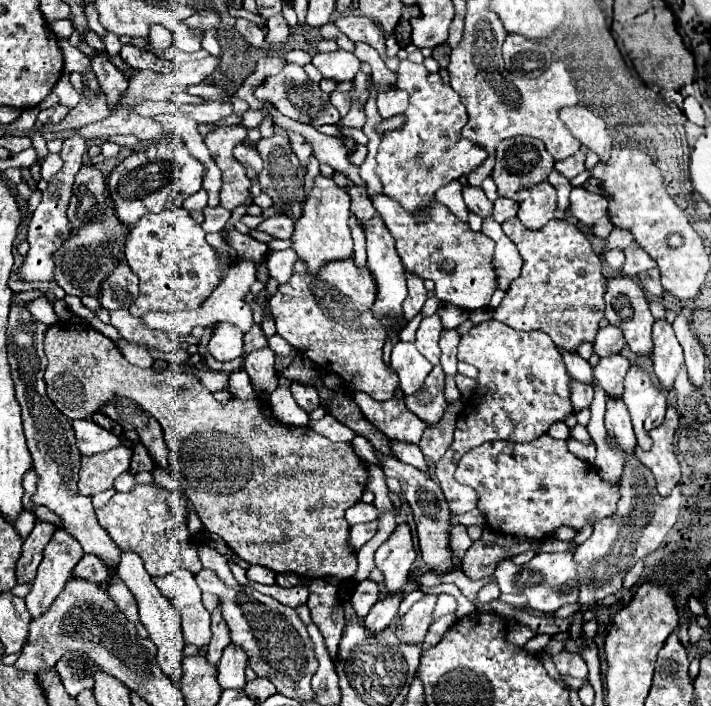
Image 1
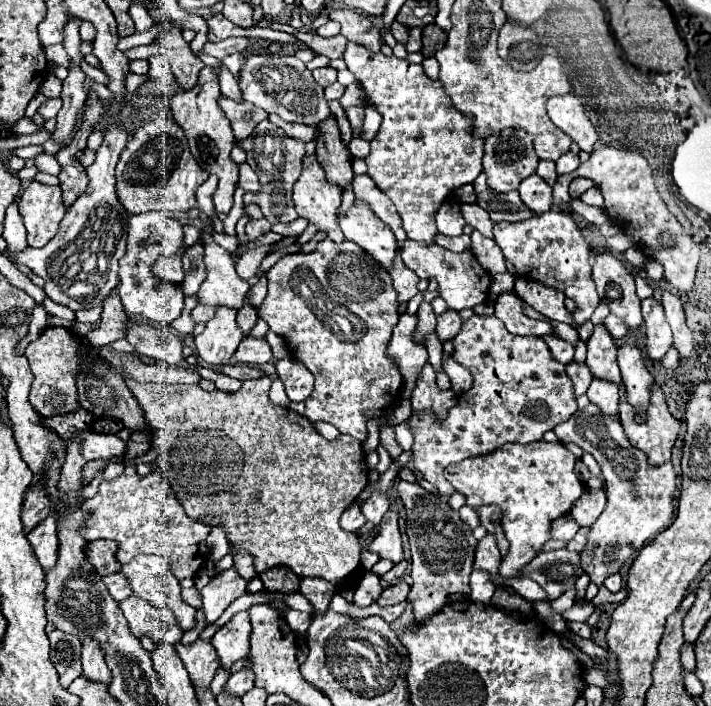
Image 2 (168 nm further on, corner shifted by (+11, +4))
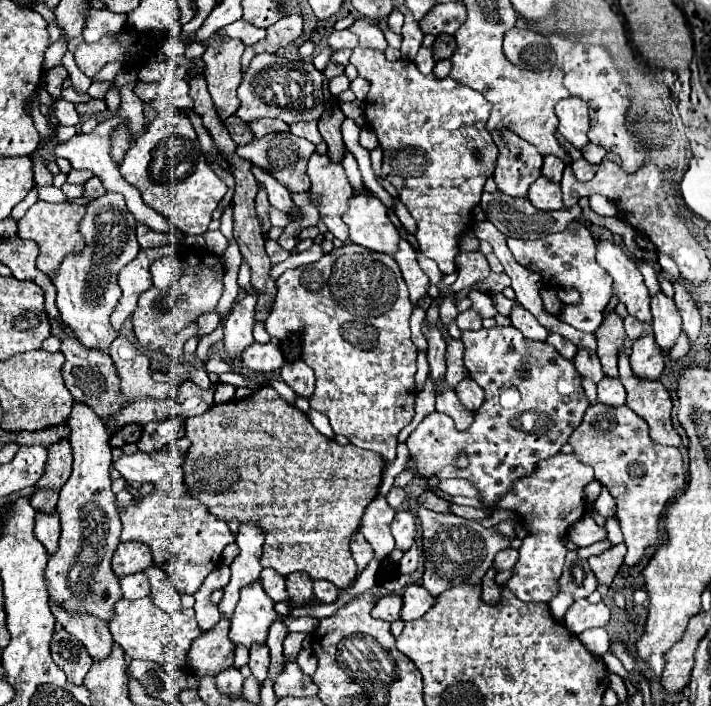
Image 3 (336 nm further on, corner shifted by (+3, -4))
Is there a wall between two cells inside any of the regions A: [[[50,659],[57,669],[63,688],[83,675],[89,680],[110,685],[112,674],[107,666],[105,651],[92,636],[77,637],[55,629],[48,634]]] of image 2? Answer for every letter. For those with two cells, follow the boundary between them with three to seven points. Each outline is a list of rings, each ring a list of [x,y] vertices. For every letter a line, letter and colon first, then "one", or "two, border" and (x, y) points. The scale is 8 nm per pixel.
A: two, border (80, 637), (80, 656), (82, 674)

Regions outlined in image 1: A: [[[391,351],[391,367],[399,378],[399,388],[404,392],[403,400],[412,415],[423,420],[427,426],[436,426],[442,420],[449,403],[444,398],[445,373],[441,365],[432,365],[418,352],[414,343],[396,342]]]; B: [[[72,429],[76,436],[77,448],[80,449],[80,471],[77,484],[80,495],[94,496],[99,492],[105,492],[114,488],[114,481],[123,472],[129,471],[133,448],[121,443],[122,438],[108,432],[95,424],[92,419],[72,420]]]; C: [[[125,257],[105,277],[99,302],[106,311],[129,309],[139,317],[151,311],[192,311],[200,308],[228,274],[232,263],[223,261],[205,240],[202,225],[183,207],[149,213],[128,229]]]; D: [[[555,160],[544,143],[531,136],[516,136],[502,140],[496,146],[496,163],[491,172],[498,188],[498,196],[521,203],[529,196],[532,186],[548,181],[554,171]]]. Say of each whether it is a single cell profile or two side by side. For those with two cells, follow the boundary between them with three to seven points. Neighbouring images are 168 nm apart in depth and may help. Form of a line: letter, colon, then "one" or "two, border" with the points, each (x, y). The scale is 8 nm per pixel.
A: two, border (433, 365), (419, 388), (412, 393), (404, 395)
B: two, border (120, 443), (104, 451), (81, 454)
C: two, border (124, 258), (124, 261), (138, 279), (138, 294), (128, 306), (129, 308)
D: one

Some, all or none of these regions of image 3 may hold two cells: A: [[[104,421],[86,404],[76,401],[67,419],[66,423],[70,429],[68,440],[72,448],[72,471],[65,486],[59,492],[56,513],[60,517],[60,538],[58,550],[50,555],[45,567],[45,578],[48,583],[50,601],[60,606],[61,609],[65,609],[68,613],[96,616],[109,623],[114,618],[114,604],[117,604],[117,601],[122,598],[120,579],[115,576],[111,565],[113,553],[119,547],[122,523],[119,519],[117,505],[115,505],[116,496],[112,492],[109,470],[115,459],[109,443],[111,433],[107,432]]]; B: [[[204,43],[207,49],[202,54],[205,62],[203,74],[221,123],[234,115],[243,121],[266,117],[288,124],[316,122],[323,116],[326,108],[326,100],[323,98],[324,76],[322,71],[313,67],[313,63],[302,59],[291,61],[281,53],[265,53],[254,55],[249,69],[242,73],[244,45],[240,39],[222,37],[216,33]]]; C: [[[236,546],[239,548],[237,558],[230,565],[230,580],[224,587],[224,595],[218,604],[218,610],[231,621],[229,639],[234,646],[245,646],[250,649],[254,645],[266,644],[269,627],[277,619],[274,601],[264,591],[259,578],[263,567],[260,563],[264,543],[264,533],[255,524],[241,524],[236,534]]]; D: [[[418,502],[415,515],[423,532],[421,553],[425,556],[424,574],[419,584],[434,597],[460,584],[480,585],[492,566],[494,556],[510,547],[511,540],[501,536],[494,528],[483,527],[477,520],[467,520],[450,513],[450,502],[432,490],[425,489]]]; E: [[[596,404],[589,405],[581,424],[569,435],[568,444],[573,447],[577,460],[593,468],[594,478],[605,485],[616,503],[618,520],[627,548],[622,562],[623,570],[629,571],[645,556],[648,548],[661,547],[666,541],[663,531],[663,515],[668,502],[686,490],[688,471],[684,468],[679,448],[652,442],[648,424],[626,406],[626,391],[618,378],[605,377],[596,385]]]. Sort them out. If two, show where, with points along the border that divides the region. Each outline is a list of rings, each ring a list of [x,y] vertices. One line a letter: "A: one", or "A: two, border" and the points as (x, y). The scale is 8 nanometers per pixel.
A: one
B: two, border (242, 73), (241, 80), (235, 91), (239, 101), (239, 105), (234, 112), (235, 114)
C: two, border (258, 581), (246, 585), (240, 591), (230, 619)
D: two, border (419, 505), (435, 511), (449, 512)
E: two, border (598, 401), (617, 407), (625, 405)

